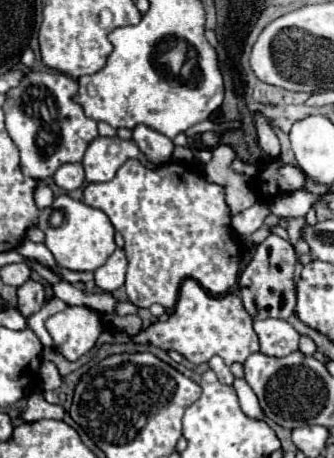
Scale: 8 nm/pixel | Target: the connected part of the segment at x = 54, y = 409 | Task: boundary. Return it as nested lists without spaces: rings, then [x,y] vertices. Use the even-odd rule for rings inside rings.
[[[43,390],[33,392],[27,398],[27,408],[23,412],[23,420],[27,422],[35,422],[35,420],[43,420],[43,418],[53,418],[53,420],[61,420],[63,418],[63,408],[61,406],[53,406],[43,398]]]

